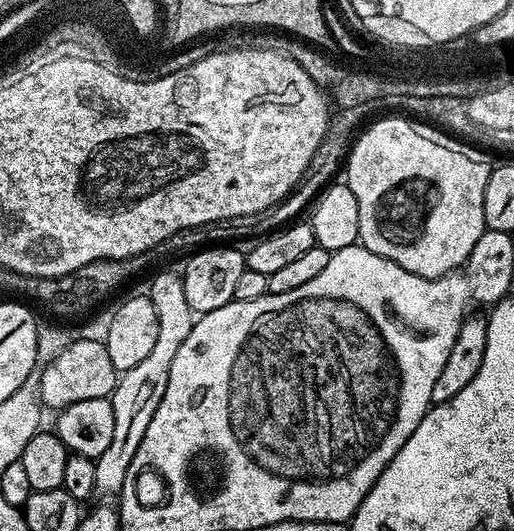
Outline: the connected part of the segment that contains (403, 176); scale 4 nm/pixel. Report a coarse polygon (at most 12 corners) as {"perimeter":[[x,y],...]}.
{"perimeter":[[405,116],[356,135],[360,245],[424,278],[487,229],[491,169]]}

